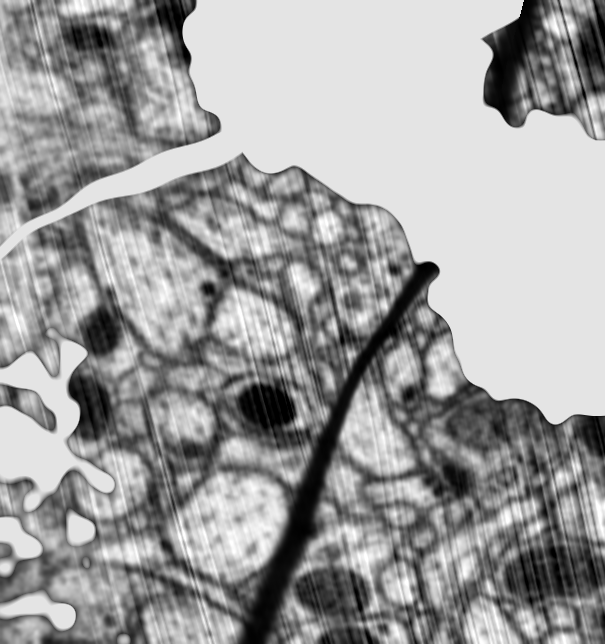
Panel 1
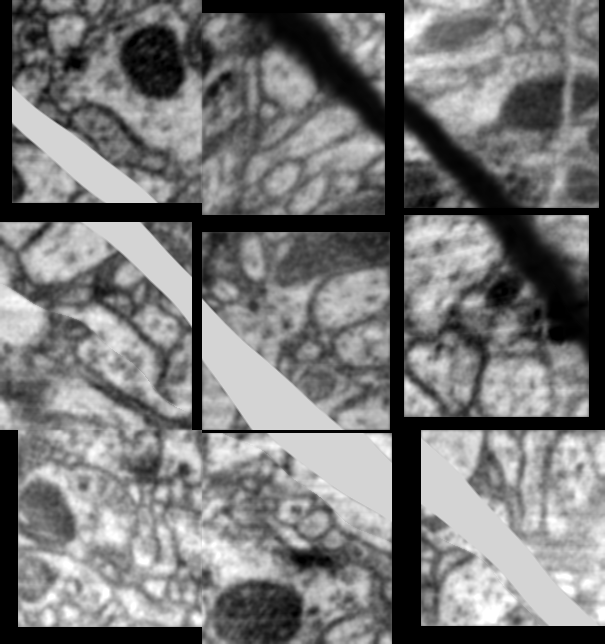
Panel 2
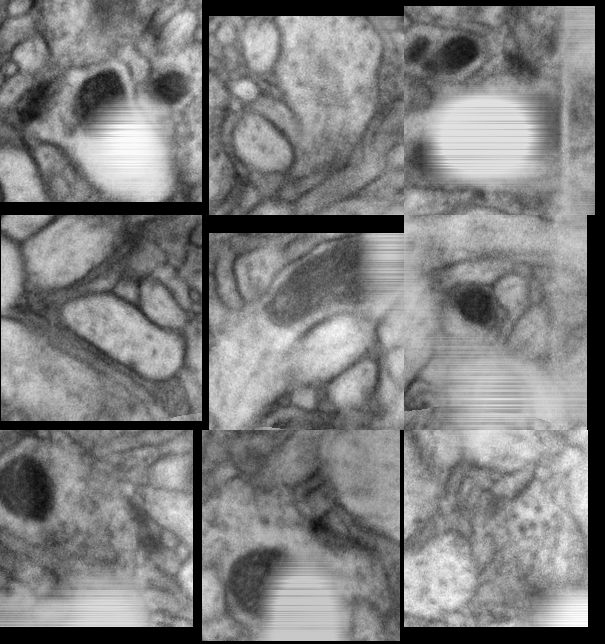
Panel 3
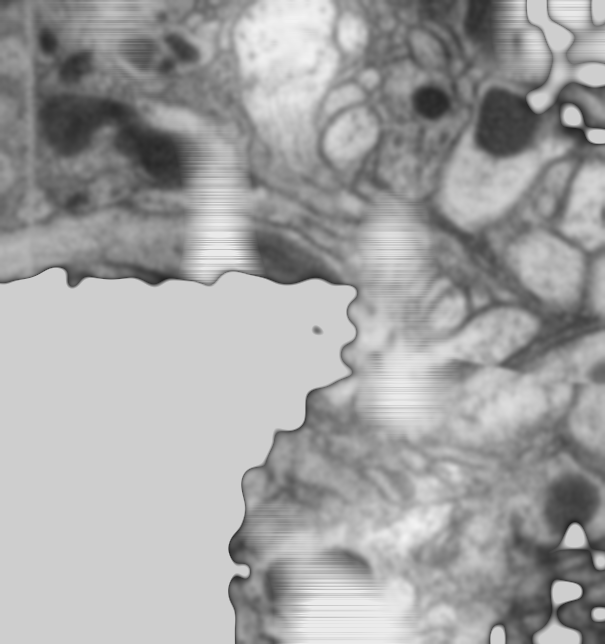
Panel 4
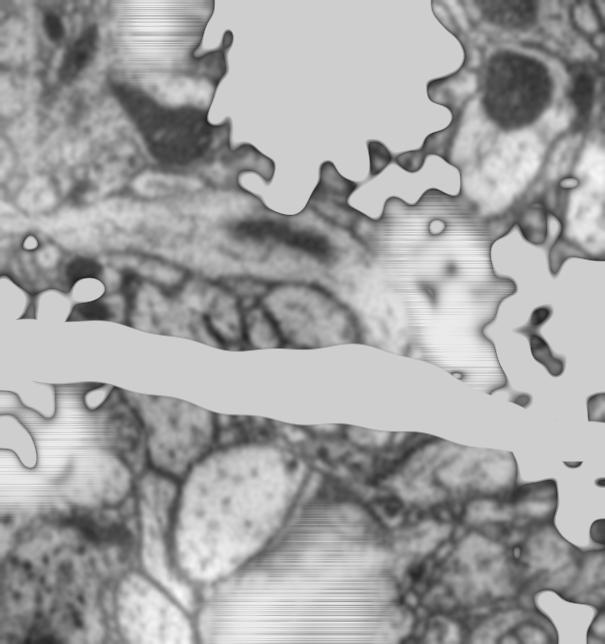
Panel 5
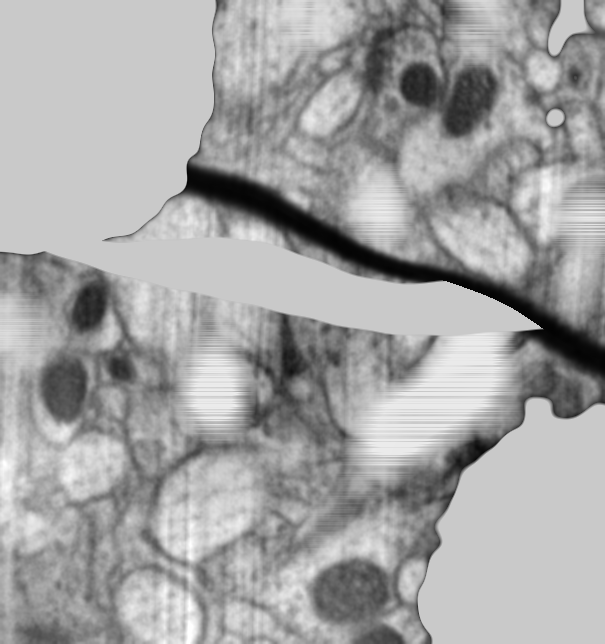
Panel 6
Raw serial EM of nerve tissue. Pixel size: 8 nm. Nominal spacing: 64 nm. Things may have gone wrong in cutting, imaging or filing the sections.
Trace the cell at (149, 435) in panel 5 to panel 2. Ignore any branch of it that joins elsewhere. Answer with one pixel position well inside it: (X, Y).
(449, 240)

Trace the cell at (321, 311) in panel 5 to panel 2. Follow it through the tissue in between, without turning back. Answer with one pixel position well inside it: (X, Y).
(352, 297)

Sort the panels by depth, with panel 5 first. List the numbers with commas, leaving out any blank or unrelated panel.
5, 4, 3, 2, 6, 1

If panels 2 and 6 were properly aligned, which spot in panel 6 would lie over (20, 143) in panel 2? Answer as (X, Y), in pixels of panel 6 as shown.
(573, 159)

